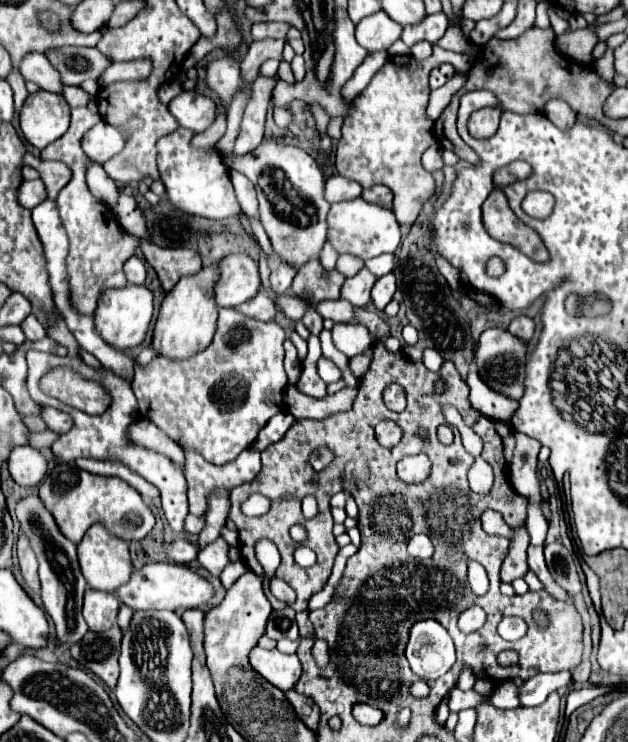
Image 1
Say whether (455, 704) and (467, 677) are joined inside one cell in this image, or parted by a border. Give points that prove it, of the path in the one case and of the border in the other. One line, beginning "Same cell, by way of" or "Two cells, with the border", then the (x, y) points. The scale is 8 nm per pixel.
Two cells, with the border (457, 687), (459, 687), (462, 691), (467, 691), (474, 688)

